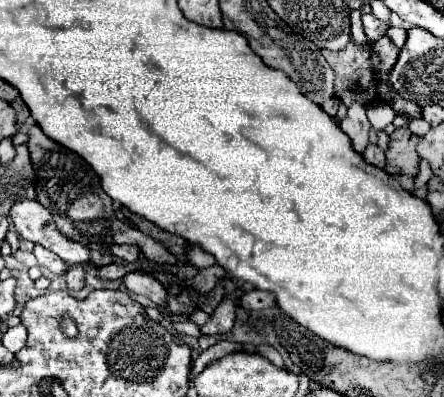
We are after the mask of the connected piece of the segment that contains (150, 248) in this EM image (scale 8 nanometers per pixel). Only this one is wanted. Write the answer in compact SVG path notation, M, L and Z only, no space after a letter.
M36 123L28 129L28 143L30 161L36 171L36 199L54 215L54 223L62 231L64 237L70 241L78 241L84 245L98 245L98 243L126 243L138 245L146 259L156 263L174 263L182 265L174 255L170 255L158 241L144 235L138 229L126 227L112 209L112 199L100 189L100 179L94 169L76 153L66 149L64 145L52 141Z

